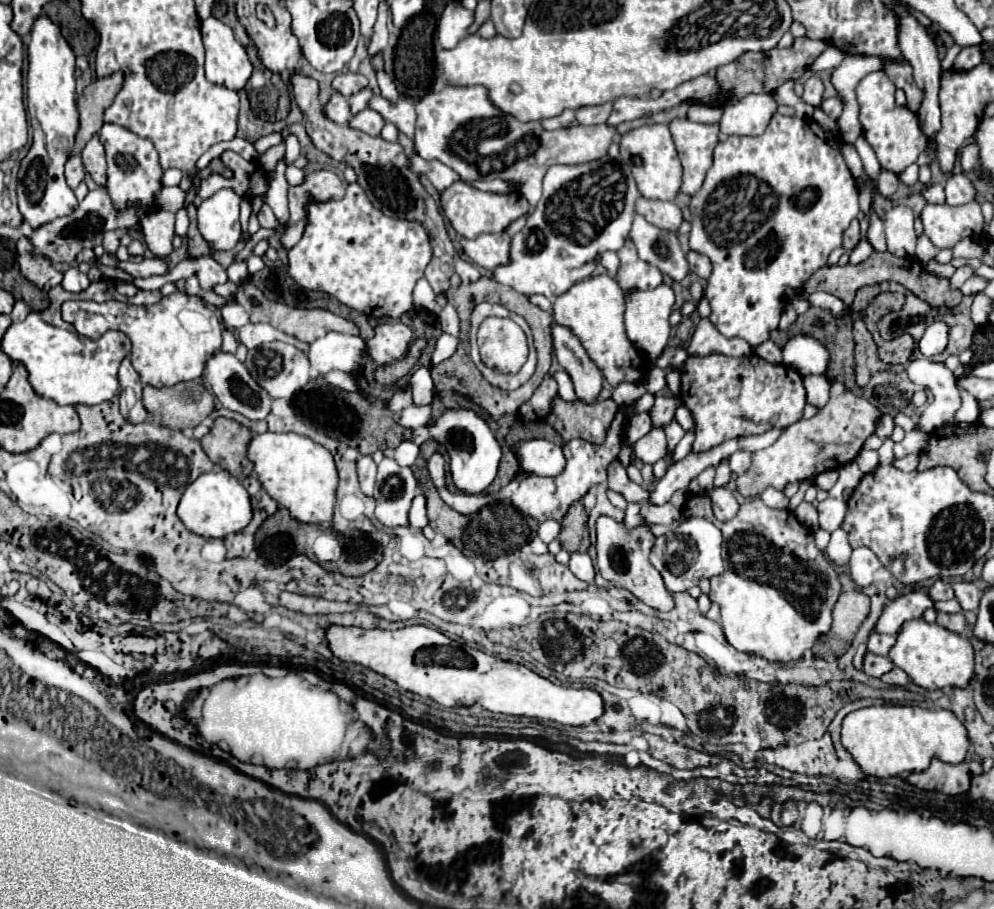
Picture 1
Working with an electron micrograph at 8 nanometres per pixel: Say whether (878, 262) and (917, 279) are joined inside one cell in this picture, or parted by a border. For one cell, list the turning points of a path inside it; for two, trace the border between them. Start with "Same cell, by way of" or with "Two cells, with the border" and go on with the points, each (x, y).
Same cell, by way of (897, 272)

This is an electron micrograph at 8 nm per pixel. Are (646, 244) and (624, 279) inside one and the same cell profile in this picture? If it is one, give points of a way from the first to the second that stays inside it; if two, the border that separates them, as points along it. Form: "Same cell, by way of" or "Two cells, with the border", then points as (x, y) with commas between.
Two cells, with the border (629, 238), (633, 240), (639, 257), (643, 261), (657, 267), (661, 271), (662, 276), (664, 276)

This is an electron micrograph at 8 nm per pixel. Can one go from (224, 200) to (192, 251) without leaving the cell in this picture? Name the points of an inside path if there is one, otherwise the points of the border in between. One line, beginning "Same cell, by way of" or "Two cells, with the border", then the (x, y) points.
Two cells, with the border (197, 209), (197, 223), (200, 234), (203, 236), (203, 239), (205, 239), (205, 241), (207, 241), (207, 243), (210, 245), (212, 252)

